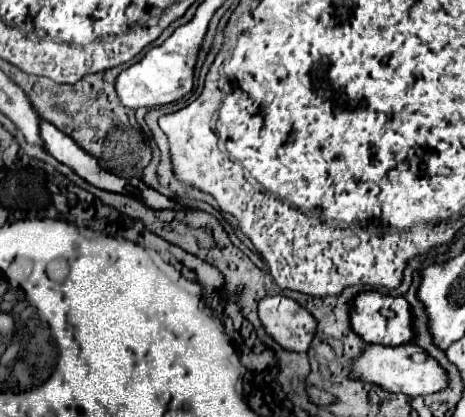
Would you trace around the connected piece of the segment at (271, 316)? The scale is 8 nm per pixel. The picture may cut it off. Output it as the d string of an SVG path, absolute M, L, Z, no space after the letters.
M266 296L258 302L258 318L266 334L284 350L308 350L316 330L316 320L312 320L312 314L304 312L294 300L286 296Z

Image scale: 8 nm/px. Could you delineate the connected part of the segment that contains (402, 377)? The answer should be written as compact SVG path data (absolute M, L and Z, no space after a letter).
M368 344L360 356L352 360L352 380L364 380L368 384L380 386L386 392L402 392L406 396L420 396L420 394L432 394L444 388L444 370L440 364L430 358L422 348L416 344L400 344L400 346L376 346Z

